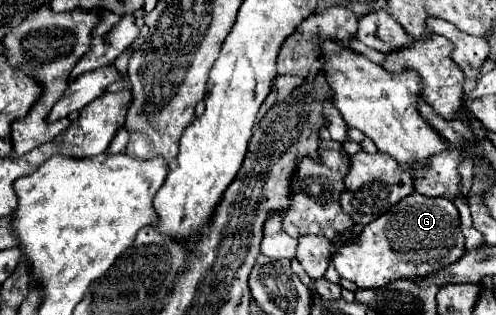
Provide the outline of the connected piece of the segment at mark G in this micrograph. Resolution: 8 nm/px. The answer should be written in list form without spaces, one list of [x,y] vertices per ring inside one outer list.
[[[411,193],[385,215],[365,225],[355,241],[339,247],[333,265],[343,279],[353,281],[361,289],[375,289],[391,279],[421,277],[437,271],[443,265],[455,263],[463,253],[465,237],[459,229],[459,211],[453,201]]]

